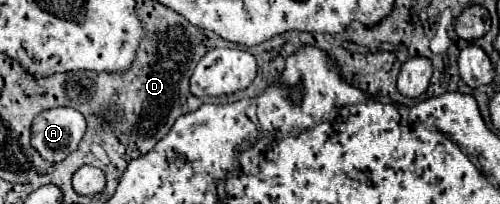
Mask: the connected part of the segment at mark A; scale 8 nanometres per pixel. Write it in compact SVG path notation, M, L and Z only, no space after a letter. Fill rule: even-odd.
M56 107L42 111L32 121L32 147L44 161L64 161L86 133L84 117L70 107Z

